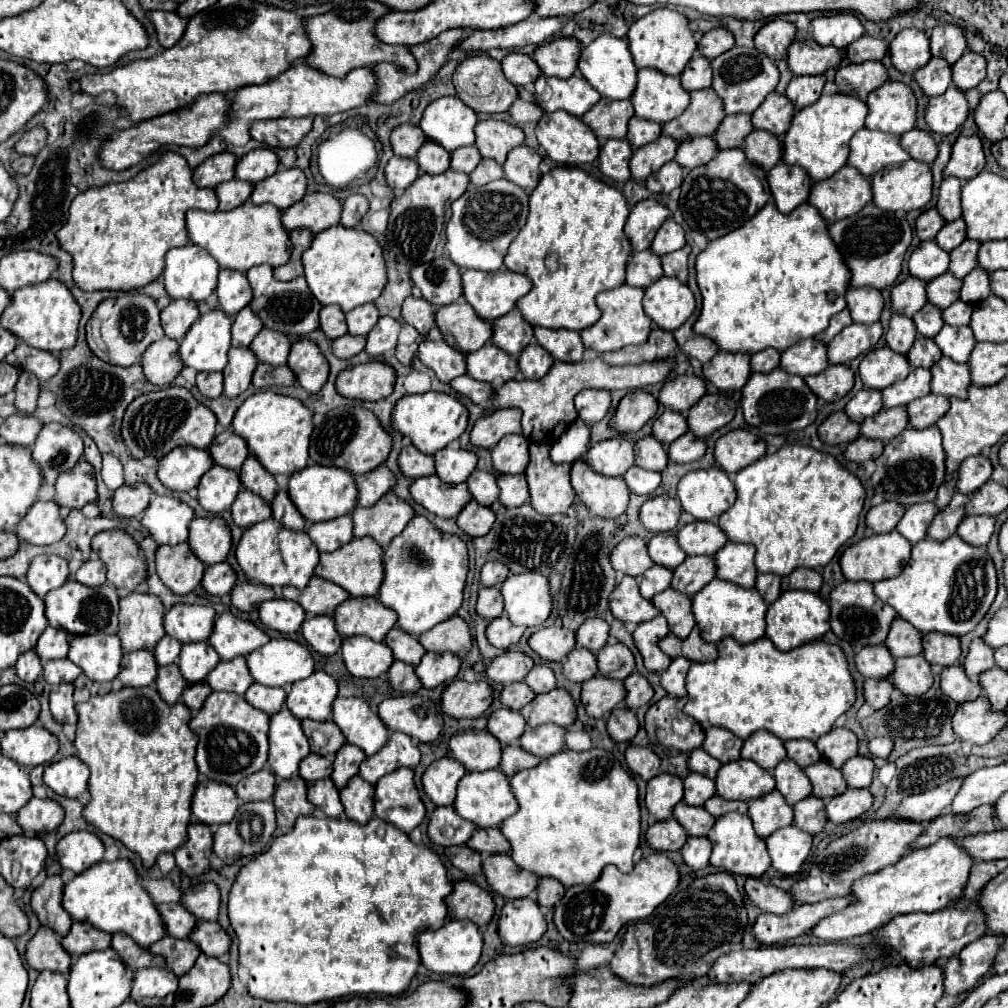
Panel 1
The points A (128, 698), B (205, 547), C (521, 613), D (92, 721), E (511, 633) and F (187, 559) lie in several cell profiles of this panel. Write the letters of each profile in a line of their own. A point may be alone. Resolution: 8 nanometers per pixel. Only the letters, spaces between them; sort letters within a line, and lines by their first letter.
A D
B
C
E
F

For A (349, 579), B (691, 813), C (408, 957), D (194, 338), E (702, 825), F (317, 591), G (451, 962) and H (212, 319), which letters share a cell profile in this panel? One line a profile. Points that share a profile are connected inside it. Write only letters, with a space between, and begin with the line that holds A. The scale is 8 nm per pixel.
A
B E
C
D H
F
G

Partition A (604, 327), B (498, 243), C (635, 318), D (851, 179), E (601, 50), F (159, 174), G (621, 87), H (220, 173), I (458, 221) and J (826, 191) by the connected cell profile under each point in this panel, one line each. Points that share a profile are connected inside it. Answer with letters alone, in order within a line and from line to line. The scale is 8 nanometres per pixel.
A C
B I
D J
E G
F
H

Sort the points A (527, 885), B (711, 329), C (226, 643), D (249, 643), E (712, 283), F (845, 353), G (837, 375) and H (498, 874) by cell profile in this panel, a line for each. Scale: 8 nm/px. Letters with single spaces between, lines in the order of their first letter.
A H
B E
C D
F
G

